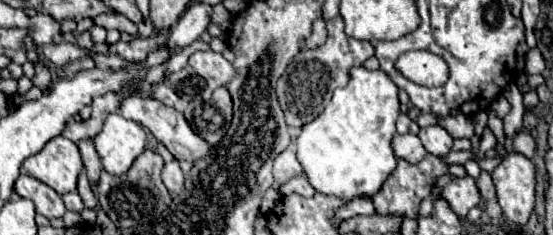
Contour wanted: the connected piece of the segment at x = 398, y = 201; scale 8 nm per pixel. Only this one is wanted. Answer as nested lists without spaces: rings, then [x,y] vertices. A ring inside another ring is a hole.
[[[426,154],[426,158],[418,164],[408,164],[406,160],[398,160],[394,174],[390,174],[390,178],[384,182],[382,190],[374,196],[376,214],[400,214],[400,216],[416,218],[420,202],[430,194],[436,178],[440,178],[446,172],[448,172],[448,166],[434,154]]]

